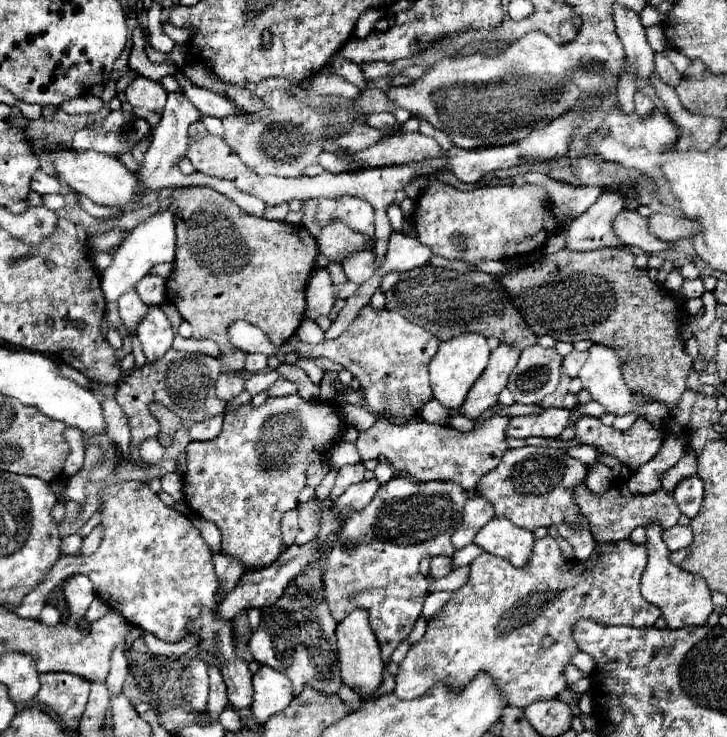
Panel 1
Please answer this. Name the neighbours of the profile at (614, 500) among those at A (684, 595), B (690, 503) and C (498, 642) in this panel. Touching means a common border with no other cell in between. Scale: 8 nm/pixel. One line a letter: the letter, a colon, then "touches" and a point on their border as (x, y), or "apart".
A: touches (656, 521)
B: touches (676, 504)
C: touches (612, 542)

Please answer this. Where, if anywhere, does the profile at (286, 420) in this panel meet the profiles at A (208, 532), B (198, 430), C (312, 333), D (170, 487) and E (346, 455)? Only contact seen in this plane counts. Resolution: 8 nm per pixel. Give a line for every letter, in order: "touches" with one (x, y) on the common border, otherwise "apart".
A: touches (215, 526)
B: touches (212, 438)
C: apart
D: touches (182, 488)
E: touches (331, 447)

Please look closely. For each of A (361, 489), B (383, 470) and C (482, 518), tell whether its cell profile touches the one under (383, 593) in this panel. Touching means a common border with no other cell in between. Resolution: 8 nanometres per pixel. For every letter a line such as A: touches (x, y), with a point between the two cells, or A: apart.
A: touches (362, 508)
B: touches (387, 481)
C: touches (458, 525)

